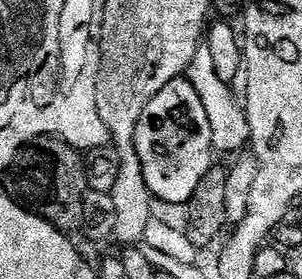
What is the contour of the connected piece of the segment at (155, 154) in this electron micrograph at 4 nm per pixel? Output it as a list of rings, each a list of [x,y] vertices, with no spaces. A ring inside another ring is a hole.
[[[185,77],[172,80],[152,96],[152,104],[140,116],[134,147],[140,156],[144,180],[155,199],[174,206],[189,203],[200,180],[215,165],[216,151],[204,100],[200,100],[200,92]]]

